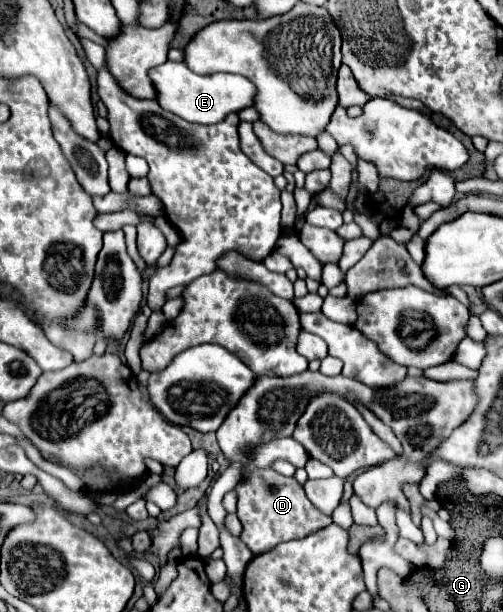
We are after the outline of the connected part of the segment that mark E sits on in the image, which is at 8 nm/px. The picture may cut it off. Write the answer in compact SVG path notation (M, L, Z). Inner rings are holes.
M167 61L159 67L151 69L153 83L157 85L157 101L165 111L171 111L185 121L201 123L201 125L215 125L223 121L229 113L237 113L245 107L255 103L257 87L243 75L231 73L213 73L213 75L199 75L193 73L185 63Z

